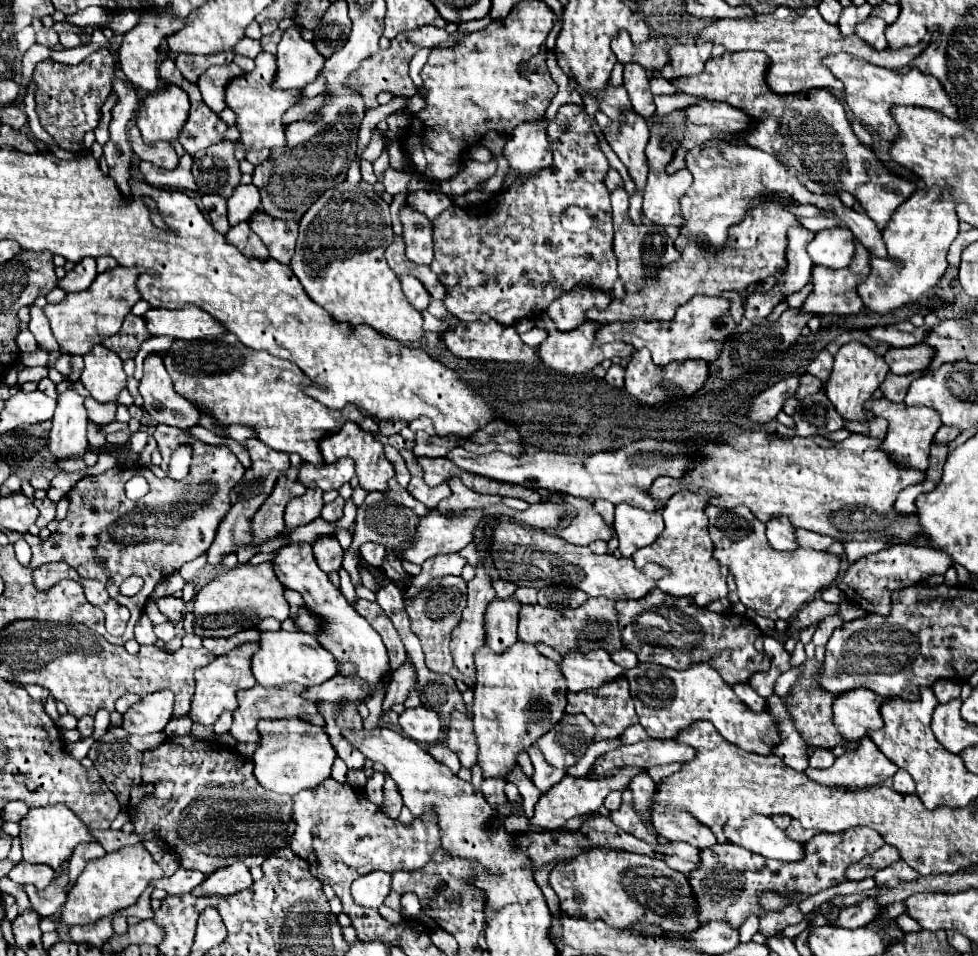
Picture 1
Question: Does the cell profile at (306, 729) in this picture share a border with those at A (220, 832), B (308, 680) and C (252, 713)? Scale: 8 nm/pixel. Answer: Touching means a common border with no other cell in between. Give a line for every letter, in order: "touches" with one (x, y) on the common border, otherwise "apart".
A: touches (262, 786)
B: apart
C: touches (272, 719)

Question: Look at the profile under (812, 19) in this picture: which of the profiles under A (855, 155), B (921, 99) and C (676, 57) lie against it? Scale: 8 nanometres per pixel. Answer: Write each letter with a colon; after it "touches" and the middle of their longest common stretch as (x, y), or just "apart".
A: touches (766, 74)
B: touches (831, 71)
C: touches (705, 42)

